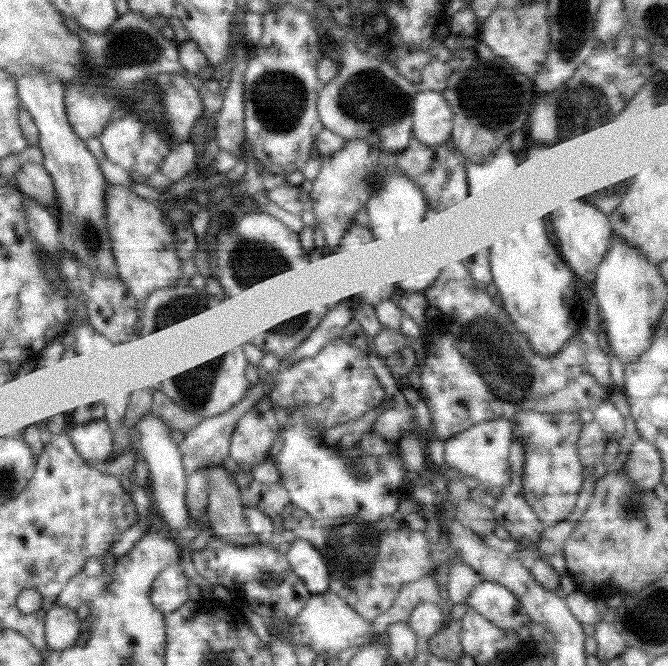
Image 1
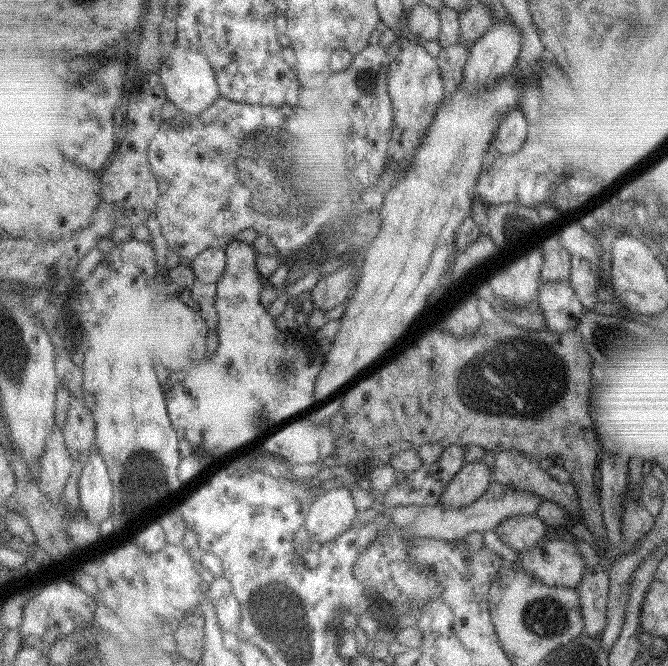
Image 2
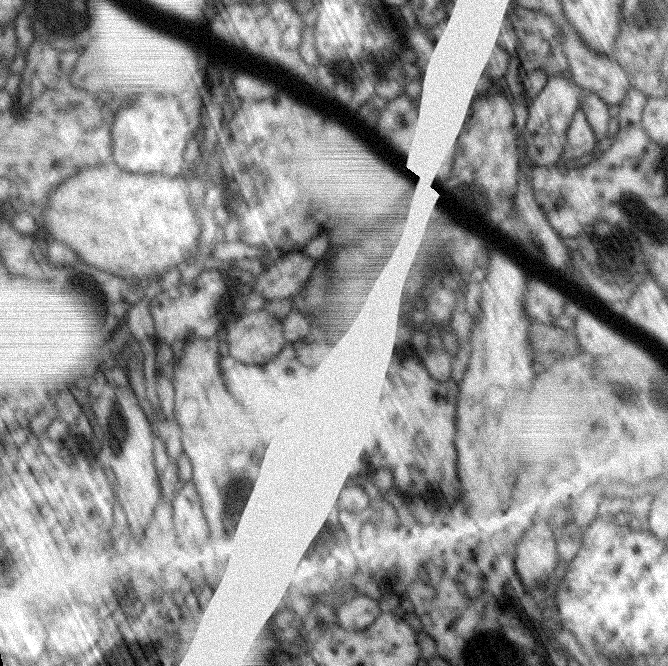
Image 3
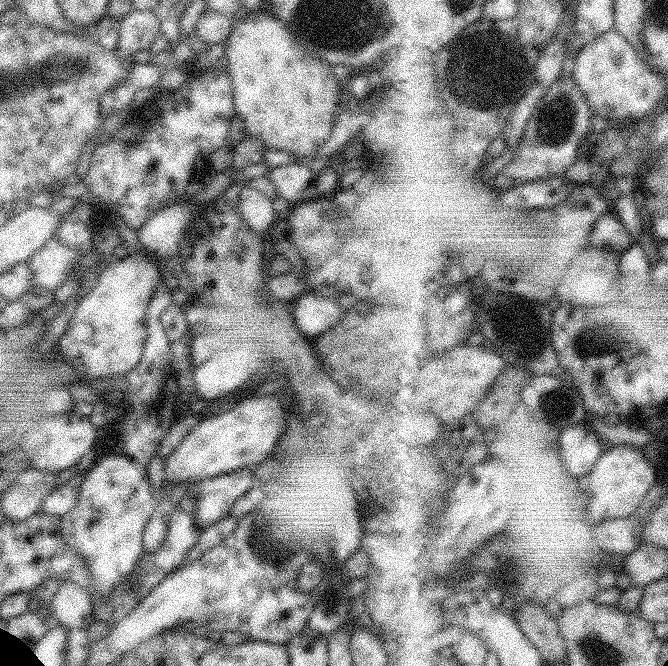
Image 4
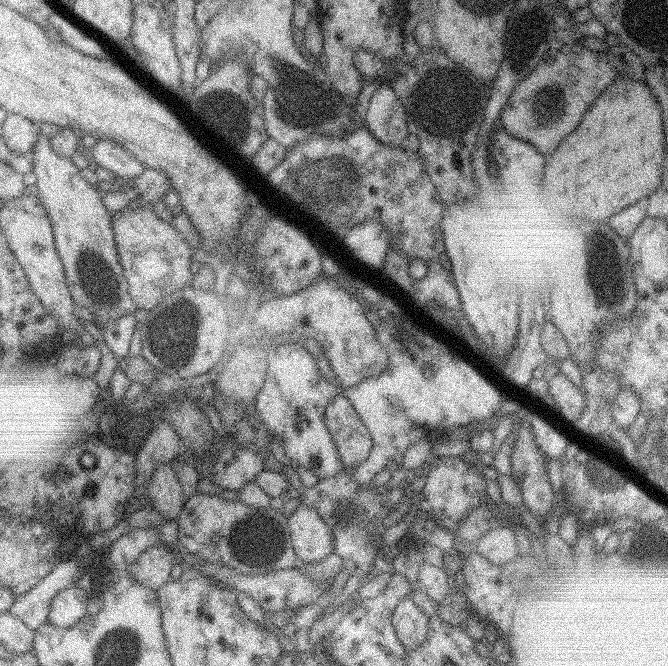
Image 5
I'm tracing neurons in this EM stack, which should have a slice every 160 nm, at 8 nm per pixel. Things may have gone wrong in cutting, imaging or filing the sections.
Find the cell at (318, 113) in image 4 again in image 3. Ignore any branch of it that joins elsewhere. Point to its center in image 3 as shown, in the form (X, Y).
(138, 224)

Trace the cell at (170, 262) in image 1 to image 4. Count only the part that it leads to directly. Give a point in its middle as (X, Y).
(453, 386)

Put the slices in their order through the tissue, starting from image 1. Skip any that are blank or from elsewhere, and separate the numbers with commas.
1, 5, 2, 3, 4

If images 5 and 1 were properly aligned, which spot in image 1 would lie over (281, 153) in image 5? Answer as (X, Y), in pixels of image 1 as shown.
(333, 138)

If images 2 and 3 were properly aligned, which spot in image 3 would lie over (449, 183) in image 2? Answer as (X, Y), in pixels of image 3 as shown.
(523, 197)

